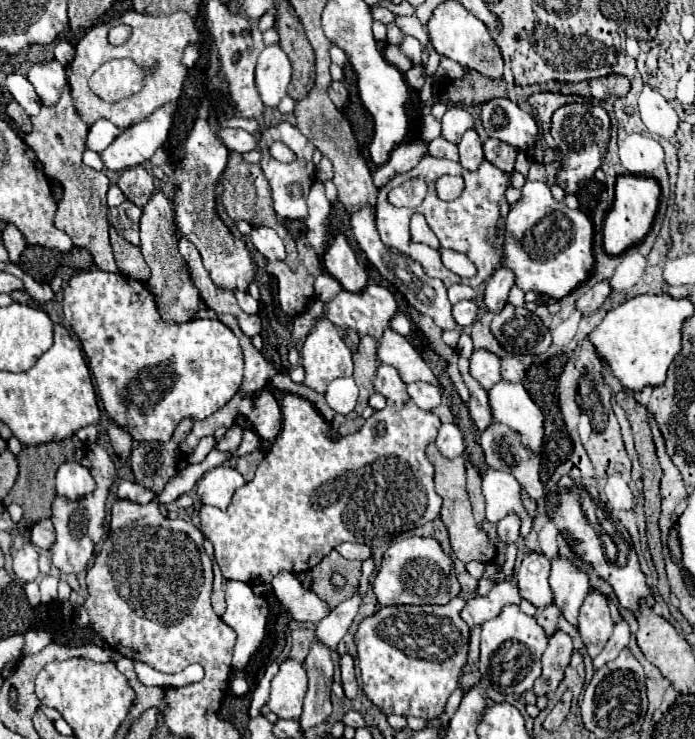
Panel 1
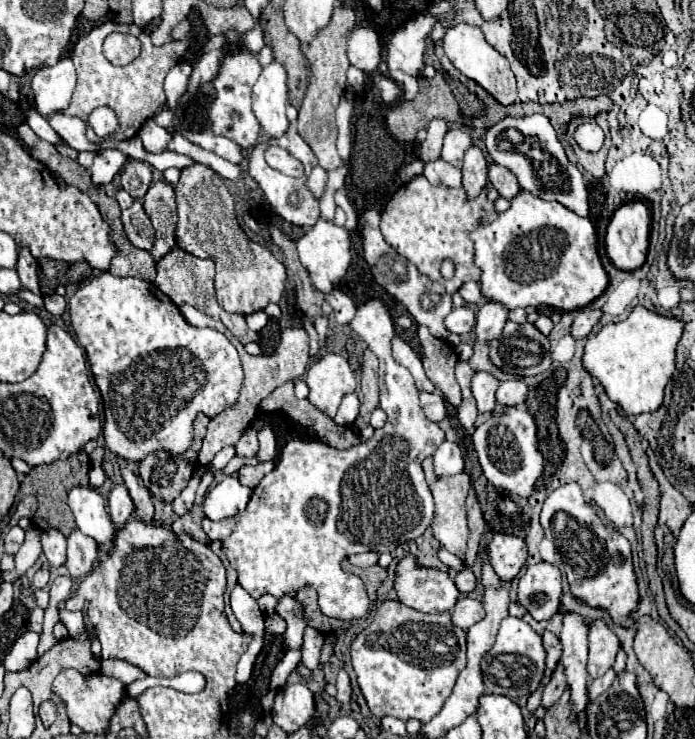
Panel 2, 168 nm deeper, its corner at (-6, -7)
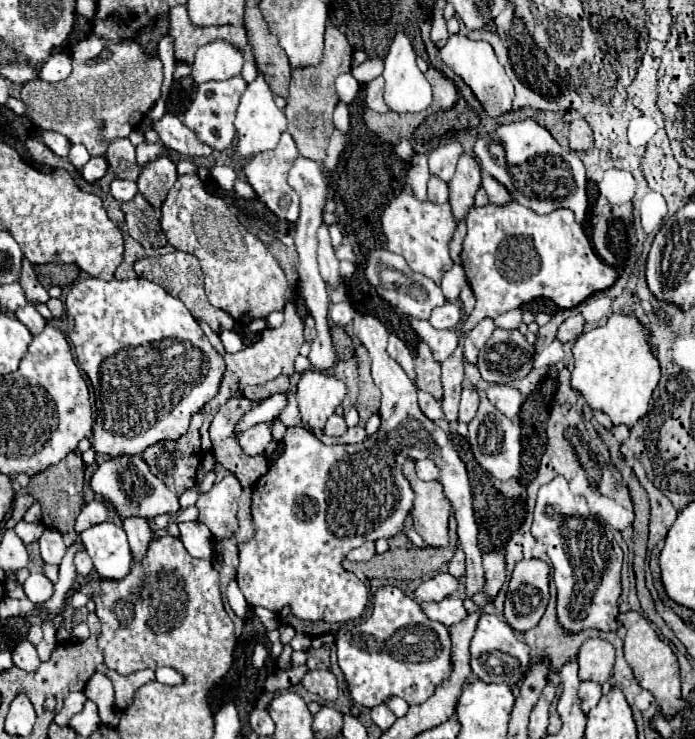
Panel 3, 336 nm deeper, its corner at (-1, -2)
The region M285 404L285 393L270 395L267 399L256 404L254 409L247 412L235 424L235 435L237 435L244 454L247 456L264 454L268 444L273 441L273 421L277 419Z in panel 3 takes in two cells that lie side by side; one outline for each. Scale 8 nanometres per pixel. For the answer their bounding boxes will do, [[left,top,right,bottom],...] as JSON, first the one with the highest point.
[[235,393,286,435],[237,421,273,456]]

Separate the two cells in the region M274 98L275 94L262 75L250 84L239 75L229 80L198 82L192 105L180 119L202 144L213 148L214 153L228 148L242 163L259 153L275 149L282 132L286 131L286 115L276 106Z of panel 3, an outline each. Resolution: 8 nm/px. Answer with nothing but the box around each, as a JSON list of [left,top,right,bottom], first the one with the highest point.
[[180,75,247,153],[231,75,286,163]]

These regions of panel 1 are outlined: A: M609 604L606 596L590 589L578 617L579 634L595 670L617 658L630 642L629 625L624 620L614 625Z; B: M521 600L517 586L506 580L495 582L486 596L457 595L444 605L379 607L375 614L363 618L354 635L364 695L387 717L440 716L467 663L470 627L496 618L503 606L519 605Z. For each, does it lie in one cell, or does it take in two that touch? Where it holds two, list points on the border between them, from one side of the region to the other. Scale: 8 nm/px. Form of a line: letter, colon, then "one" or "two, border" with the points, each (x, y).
A: two, border (614, 625), (610, 638), (593, 659)
B: two, border (466, 596), (459, 614), (470, 626)

